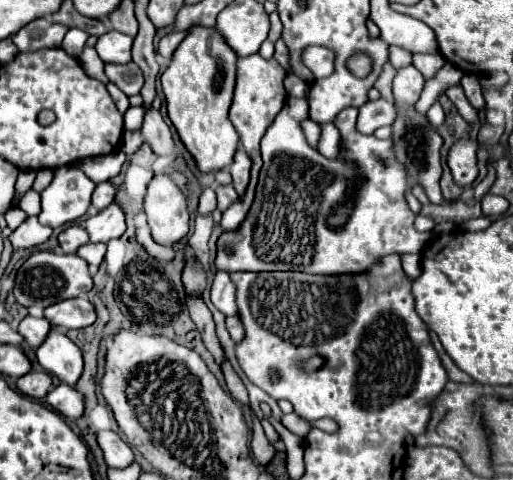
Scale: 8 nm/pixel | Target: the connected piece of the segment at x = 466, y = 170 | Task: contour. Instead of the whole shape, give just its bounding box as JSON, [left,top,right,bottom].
[447,137,479,187]

